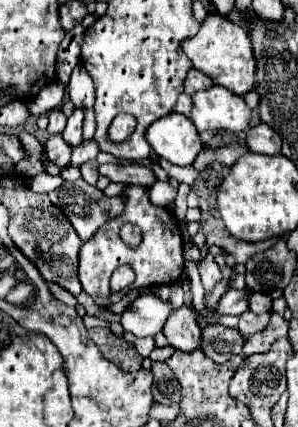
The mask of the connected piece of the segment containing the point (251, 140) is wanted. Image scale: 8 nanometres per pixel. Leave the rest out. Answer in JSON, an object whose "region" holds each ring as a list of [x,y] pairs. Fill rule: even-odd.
{"region":[[[258,124],[254,128],[250,128],[246,132],[246,140],[244,144],[248,146],[250,152],[254,154],[268,154],[268,156],[274,156],[274,154],[280,154],[280,136],[266,124]]]}

